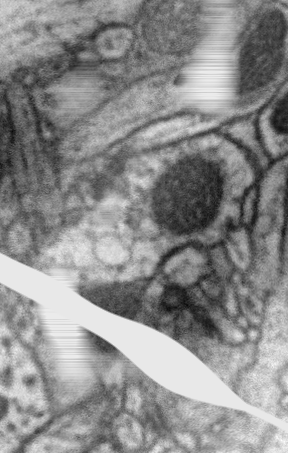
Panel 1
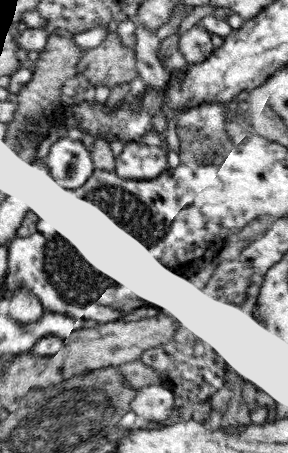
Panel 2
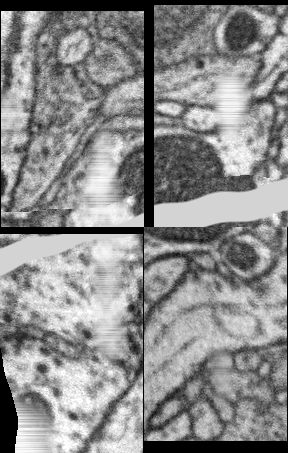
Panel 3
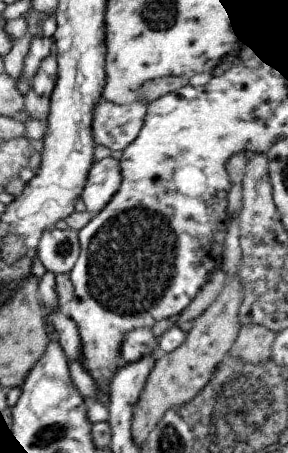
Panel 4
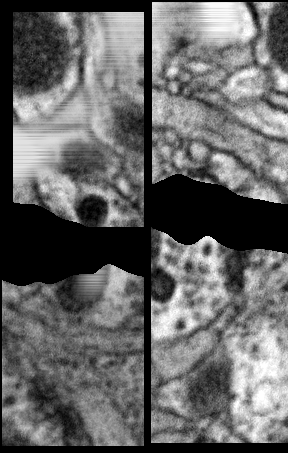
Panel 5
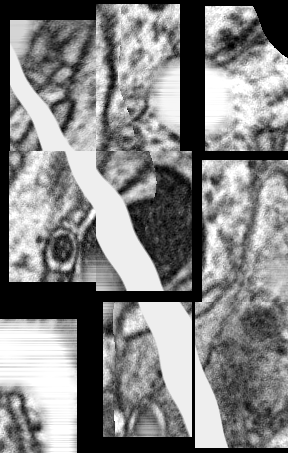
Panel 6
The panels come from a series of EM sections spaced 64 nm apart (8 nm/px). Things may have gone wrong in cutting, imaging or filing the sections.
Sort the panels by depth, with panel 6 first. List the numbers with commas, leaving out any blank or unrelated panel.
6, 3, 4, 2, 5, 1

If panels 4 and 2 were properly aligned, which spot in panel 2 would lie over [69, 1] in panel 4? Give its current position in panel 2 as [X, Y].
[267, 21]

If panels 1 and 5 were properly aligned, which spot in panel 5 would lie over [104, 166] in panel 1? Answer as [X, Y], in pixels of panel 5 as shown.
[58, 406]

